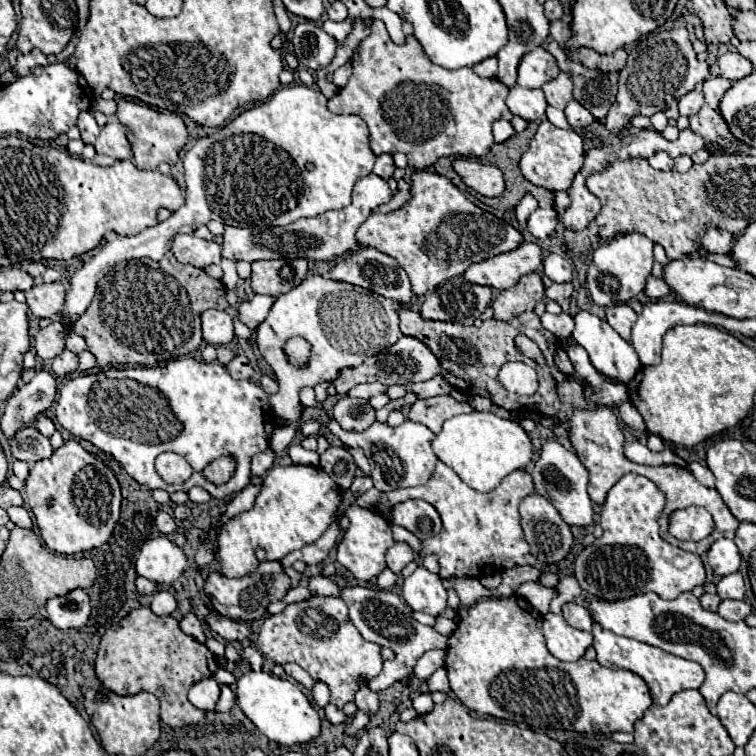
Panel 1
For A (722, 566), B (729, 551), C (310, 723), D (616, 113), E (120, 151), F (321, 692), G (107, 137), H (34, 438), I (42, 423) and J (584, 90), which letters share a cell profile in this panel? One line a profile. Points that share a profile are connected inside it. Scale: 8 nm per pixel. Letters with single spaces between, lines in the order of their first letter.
A B
C
D
E G
F
H
I
J

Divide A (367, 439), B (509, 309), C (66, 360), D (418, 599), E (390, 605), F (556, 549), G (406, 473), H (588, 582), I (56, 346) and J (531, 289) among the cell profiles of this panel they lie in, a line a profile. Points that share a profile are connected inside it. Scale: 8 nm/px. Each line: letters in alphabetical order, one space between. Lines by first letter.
A G
B J
C
D
E
F
H
I

